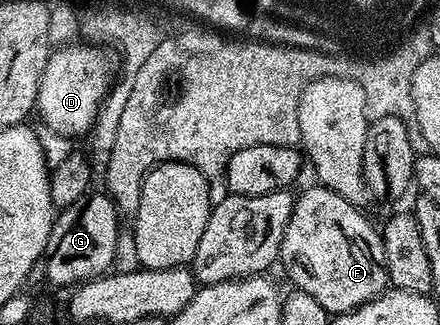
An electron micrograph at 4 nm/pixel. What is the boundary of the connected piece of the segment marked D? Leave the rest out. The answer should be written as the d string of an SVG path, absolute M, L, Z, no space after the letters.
M71 42L55 47L51 51L48 62L44 66L42 81L38 83L37 115L42 115L45 127L51 132L57 132L59 136L75 138L85 137L90 132L102 101L110 92L112 77L110 78L110 60L101 47L87 42Z

